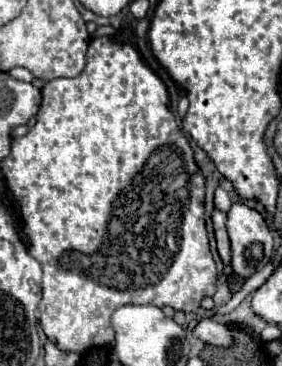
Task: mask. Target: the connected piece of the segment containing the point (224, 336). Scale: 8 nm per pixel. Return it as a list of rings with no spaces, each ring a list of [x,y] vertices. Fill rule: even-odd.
[[[202,319],[194,331],[192,331],[198,339],[202,339],[204,343],[216,345],[216,347],[232,347],[234,345],[234,337],[230,333],[230,327],[212,319]]]

